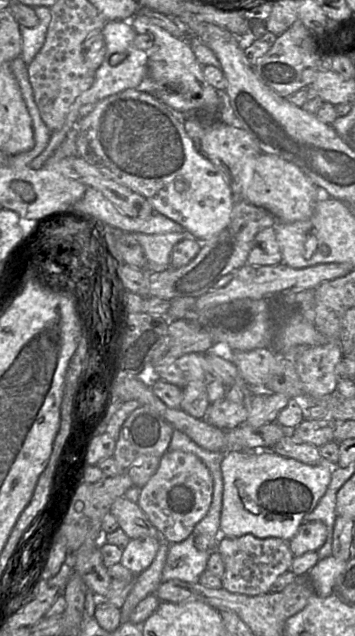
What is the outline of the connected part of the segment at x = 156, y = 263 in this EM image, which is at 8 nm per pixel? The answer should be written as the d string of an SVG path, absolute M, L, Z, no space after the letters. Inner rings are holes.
M186 230L183 233L144 234L134 233L142 246L148 272L161 272L170 268L170 255L173 247L185 238L193 238Z

